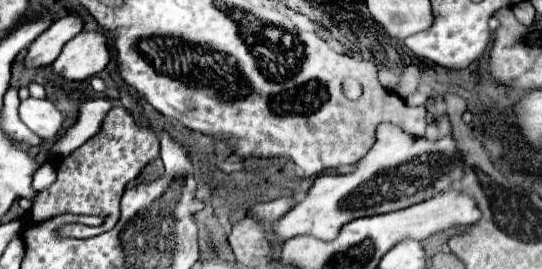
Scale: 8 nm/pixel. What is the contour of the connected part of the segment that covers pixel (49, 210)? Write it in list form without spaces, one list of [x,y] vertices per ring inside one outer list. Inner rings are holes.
[[[115,108],[105,116],[101,130],[93,138],[89,138],[81,148],[73,151],[73,154],[57,160],[57,178],[49,188],[37,194],[31,208],[31,218],[39,222],[64,213],[100,215],[104,217],[103,224],[91,228],[97,228],[99,234],[102,234],[112,229],[119,220],[120,200],[125,186],[135,180],[143,166],[155,160],[157,156],[157,134],[151,128],[139,126],[125,108]],[[99,144],[105,144],[105,156],[99,156]]]

